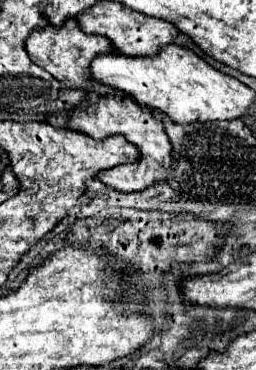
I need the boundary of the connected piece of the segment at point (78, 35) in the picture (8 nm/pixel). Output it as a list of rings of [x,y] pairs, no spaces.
[[[67,18],[67,22],[63,22],[63,26],[53,28],[53,26],[45,26],[43,30],[35,30],[27,36],[25,42],[25,50],[29,50],[29,58],[41,66],[43,70],[47,70],[53,78],[57,78],[63,86],[67,88],[85,88],[85,84],[91,82],[89,74],[89,64],[91,58],[95,58],[97,54],[107,54],[113,52],[111,42],[103,36],[95,36],[95,34],[85,34],[75,18]]]

